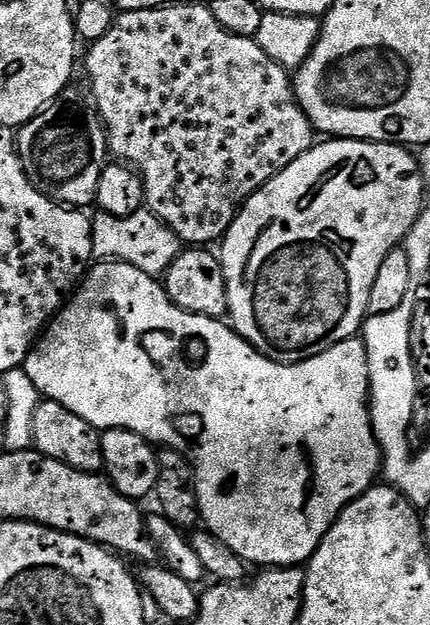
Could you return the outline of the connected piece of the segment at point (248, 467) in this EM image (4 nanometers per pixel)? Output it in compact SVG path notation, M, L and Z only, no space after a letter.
M97 262L84 276L79 290L44 328L32 352L26 357L22 370L51 402L70 409L70 413L78 413L82 421L97 429L133 431L153 445L186 456L192 465L192 473L196 476L196 492L203 526L226 545L230 545L230 549L234 549L234 553L238 553L238 557L242 557L245 563L257 563L257 568L260 569L300 567L307 564L345 507L360 495L366 494L377 482L382 471L380 446L372 428L370 369L363 338L353 337L338 341L338 345L326 349L326 353L318 353L297 363L279 363L260 354L258 349L254 349L254 345L250 345L238 332L233 331L227 322L195 315L174 305L159 278L152 278L130 263Z

